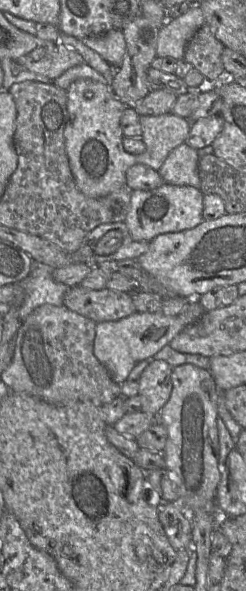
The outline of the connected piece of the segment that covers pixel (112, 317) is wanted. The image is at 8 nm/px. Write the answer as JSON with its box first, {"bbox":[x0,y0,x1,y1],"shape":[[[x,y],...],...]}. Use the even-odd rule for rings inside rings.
{"bbox":[64,285,137,323],"shape":[[[80,285],[67,290],[64,305],[96,323],[118,321],[137,312],[130,293],[108,288],[90,290]]]}

